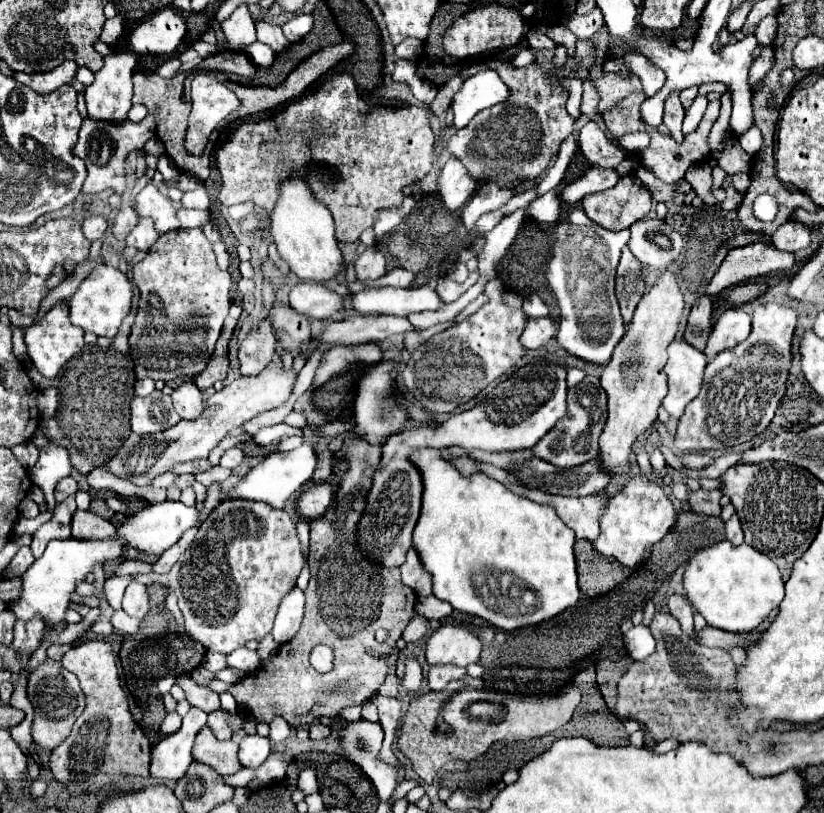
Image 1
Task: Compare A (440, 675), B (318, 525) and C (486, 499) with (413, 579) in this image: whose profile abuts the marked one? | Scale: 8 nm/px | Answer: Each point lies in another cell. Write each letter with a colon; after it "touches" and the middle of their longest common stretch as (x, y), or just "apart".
A: apart
B: touches (406, 584)
C: touches (424, 565)

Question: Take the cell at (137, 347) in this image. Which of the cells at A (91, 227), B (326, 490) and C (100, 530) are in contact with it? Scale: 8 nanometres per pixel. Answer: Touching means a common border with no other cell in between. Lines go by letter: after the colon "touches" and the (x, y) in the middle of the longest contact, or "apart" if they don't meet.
A: apart
B: apart
C: apart

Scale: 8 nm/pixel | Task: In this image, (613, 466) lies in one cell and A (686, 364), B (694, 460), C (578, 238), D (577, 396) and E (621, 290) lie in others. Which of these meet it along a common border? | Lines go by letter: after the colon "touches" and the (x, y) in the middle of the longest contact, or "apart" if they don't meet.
A: touches (665, 373)
B: apart
C: touches (616, 344)
D: touches (607, 414)
E: touches (635, 308)

